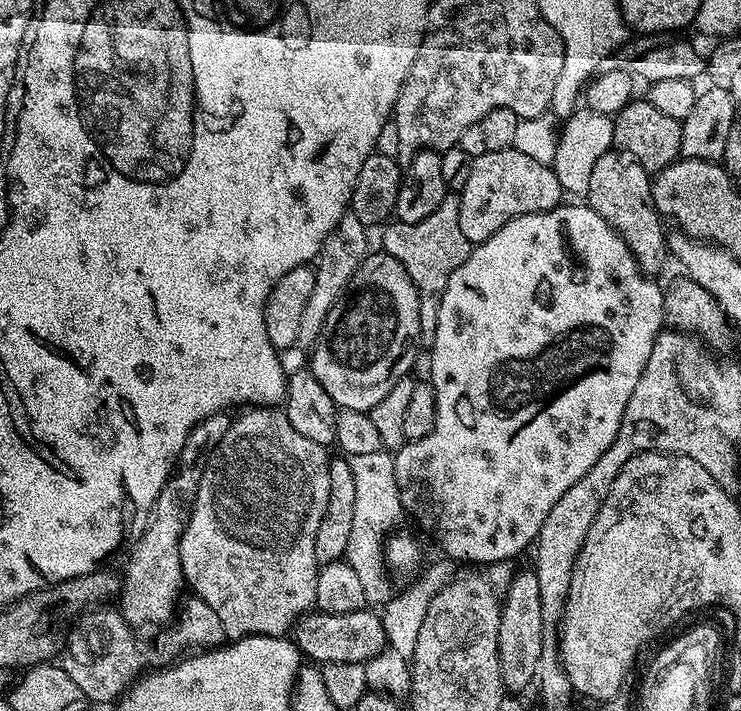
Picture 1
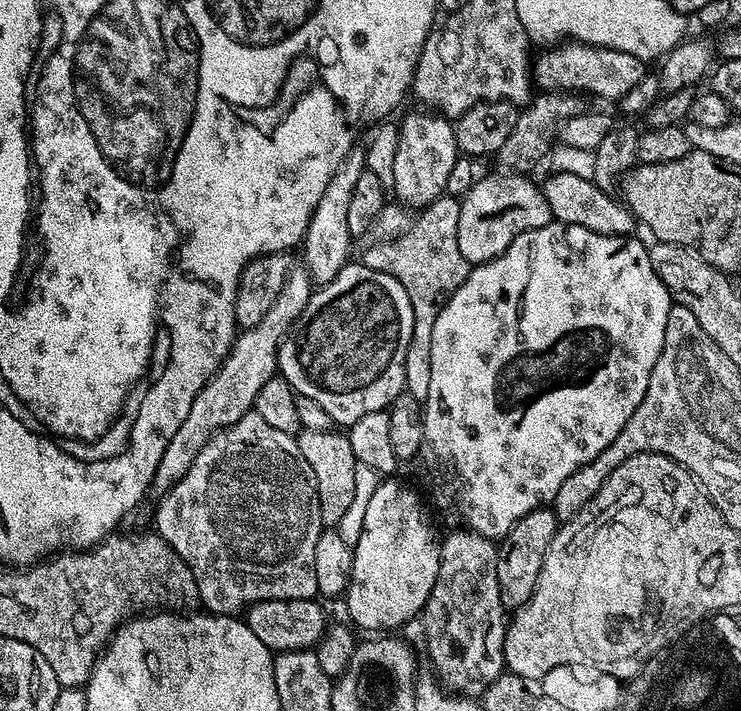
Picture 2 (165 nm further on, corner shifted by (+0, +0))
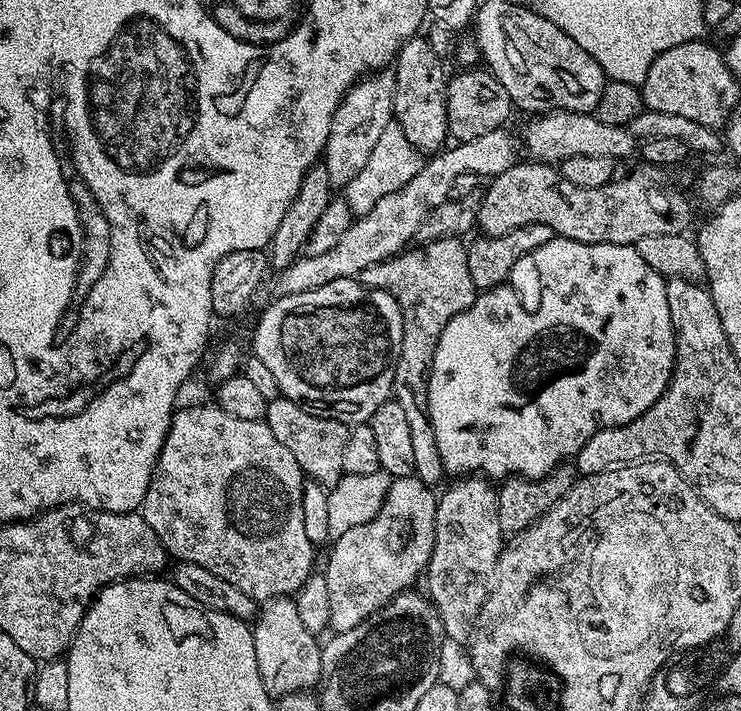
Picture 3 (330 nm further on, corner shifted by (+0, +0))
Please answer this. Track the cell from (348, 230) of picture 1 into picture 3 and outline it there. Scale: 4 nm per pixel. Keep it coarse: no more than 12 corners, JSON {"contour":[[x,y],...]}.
{"contour":[[391,71],[357,80],[334,110],[322,157],[333,189],[366,166],[393,123]]}

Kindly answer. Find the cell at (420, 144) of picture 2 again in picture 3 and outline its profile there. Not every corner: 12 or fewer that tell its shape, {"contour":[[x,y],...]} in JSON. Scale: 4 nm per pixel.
{"contour":[[423,35],[394,61],[394,123],[422,154],[445,147],[449,73]]}

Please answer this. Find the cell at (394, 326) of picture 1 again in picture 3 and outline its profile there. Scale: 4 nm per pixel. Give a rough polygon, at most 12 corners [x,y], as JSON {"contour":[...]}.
{"contour":[[338,278],[271,301],[251,351],[349,426],[392,396],[396,299]]}

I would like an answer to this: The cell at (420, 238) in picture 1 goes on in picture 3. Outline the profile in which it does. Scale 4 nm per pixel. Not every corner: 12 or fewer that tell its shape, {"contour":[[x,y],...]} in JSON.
{"contour":[[442,237],[358,277],[404,319],[392,396],[414,474],[446,473],[428,374],[446,322],[476,301],[463,239]]}

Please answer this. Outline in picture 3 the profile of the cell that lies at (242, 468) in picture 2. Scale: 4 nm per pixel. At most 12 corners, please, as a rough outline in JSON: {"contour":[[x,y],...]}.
{"contour":[[173,415],[142,515],[257,602],[313,575],[267,422]]}

